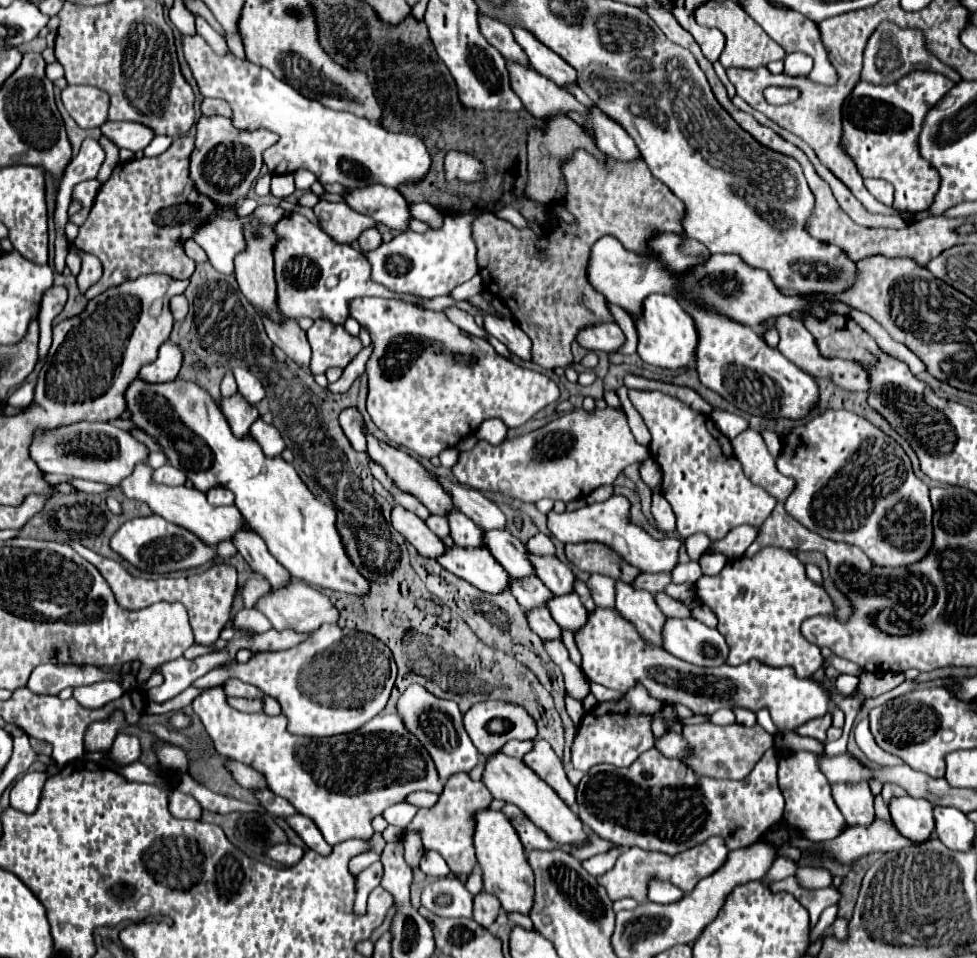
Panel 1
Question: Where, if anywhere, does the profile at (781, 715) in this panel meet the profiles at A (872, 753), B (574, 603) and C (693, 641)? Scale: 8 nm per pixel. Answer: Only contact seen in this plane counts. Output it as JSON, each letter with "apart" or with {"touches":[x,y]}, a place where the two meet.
{"A":"apart","B":{"touches":[582,624]},"C":{"touches":[687,661]}}

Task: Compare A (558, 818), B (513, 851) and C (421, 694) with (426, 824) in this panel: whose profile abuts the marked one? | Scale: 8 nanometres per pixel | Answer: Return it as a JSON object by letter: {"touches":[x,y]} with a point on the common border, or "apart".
{"A":{"touches":[487,788]},"B":{"touches":[473,833]},"C":{"touches":[455,773]}}

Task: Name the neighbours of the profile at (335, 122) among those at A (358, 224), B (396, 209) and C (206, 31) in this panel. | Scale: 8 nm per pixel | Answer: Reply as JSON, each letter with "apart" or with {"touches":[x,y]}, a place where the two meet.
{"A":"apart","B":{"touches":[372,184]},"C":{"touches":[210,44]}}

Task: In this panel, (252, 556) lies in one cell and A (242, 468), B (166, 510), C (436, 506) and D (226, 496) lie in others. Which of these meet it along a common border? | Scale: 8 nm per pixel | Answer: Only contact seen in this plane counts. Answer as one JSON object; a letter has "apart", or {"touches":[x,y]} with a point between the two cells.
{"A":{"touches":[269,551]},"B":{"touches":[237,531]},"C":"apart","D":"apart"}

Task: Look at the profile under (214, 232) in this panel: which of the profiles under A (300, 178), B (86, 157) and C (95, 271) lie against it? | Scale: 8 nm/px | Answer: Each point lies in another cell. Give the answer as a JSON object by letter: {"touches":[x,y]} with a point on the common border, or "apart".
{"A":"apart","B":"apart","C":"apart"}

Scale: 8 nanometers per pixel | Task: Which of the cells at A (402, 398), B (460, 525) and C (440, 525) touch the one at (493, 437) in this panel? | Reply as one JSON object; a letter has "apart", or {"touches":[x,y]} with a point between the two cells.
{"A":{"touches":[492,418]},"B":"apart","C":"apart"}

